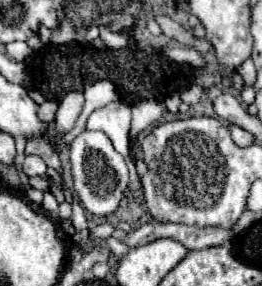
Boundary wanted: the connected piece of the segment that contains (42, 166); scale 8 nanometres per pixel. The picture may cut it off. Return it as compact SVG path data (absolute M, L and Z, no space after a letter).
M26 156L24 160L24 172L32 178L32 176L44 176L48 170L46 162L40 156Z

